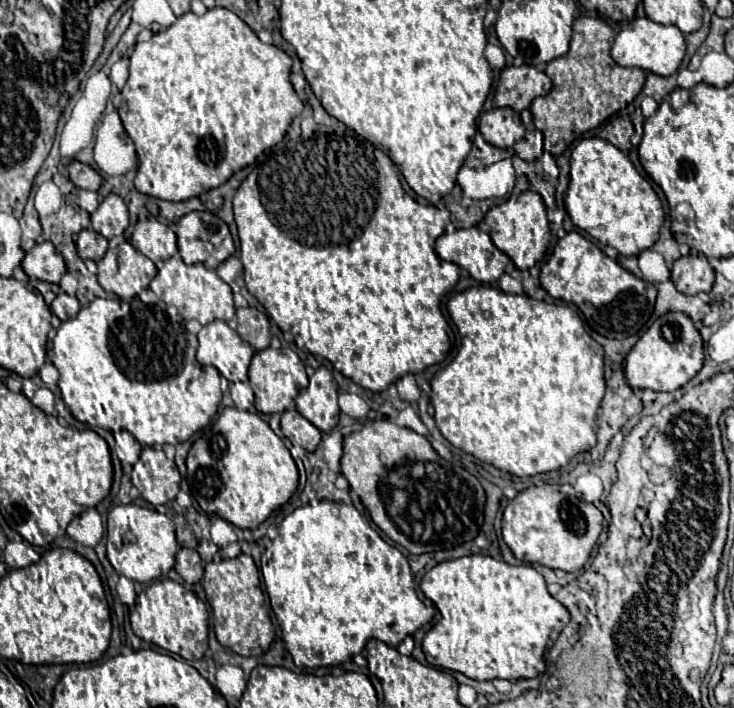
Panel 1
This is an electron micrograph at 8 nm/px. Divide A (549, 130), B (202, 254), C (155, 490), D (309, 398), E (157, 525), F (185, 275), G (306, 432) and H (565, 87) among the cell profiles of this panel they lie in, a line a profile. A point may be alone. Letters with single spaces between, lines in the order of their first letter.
A H
B
C
D
E
F
G

